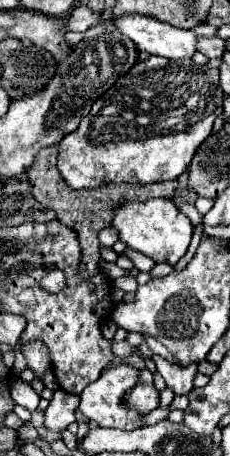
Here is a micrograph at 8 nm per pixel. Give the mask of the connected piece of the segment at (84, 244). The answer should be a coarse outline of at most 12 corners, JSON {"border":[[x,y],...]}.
{"border":[[56,147],[26,171],[38,203],[78,233],[78,275],[100,261],[98,231],[128,201],[172,199],[178,181],[76,191],[56,167]]}

